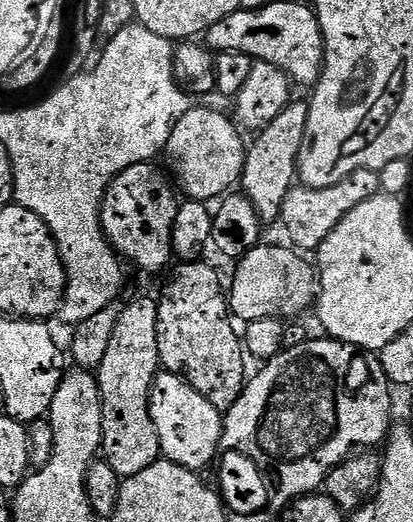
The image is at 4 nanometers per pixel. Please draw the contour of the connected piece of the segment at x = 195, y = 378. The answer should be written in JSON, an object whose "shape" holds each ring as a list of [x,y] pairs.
{"shape":[[[205,260],[177,264],[174,275],[169,279],[157,307],[157,351],[159,364],[167,373],[180,375],[190,386],[218,410],[225,413],[243,393],[248,377],[246,373],[246,352],[241,336],[232,327],[234,324],[224,281],[219,273]]]}

